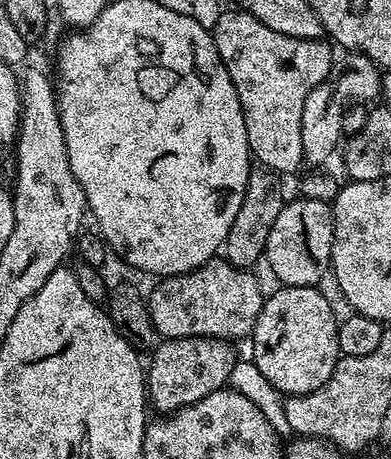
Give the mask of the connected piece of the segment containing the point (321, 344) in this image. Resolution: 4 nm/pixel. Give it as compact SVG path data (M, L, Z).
M277 286L273 295L265 298L260 316L252 329L251 362L285 396L305 395L328 384L336 363L342 357L338 349L338 320L330 309L319 286Z

